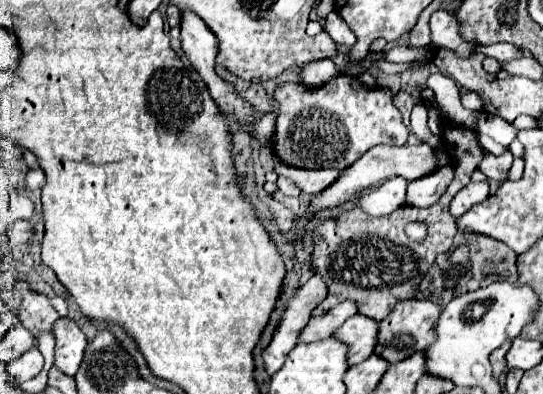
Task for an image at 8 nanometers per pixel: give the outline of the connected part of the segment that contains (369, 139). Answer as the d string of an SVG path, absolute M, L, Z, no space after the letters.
M339 75L319 89L283 83L275 89L275 99L279 101L279 109L273 149L285 163L301 169L333 167L341 171L367 149L381 143L405 145L409 137L409 127L403 123L401 111L393 103L391 89L365 89L357 77Z

